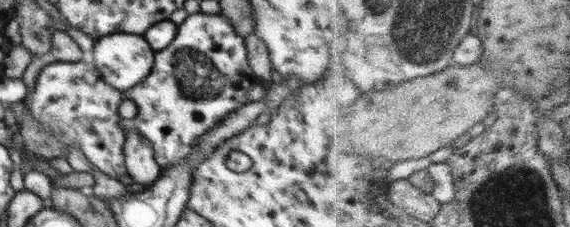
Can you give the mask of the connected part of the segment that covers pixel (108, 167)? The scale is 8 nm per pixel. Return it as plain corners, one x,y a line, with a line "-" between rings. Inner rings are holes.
55,60
39,72
35,87
23,101
31,117
64,146
67,154
68,145
79,148
94,169
119,181
121,176
128,175
124,163
126,132
122,128
124,120
118,114
121,94
101,78
95,65

